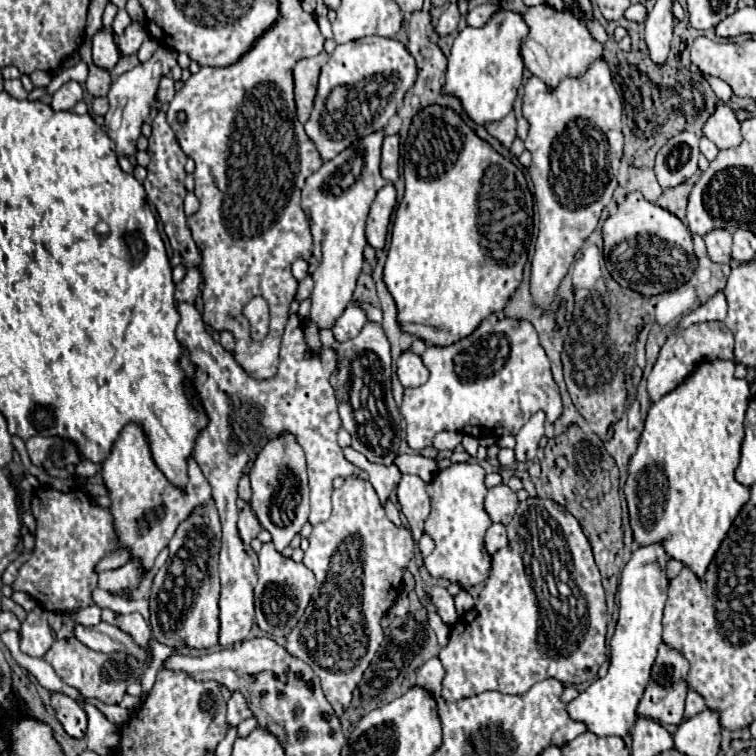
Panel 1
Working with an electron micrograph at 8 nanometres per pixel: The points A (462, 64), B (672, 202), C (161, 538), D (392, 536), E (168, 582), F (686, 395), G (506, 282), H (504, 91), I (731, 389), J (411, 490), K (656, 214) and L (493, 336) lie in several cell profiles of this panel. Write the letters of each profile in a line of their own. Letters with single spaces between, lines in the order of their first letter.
A H
B
C
D
E
F I
G
J
K
L

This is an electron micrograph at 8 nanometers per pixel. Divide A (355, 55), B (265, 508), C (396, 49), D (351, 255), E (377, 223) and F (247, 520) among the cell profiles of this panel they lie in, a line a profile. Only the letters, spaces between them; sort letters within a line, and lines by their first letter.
A C
B
D
E
F

